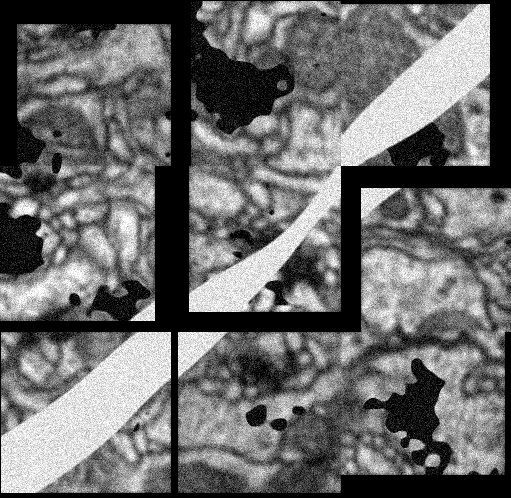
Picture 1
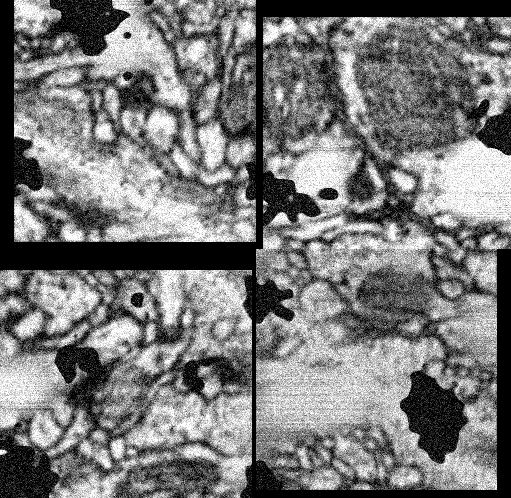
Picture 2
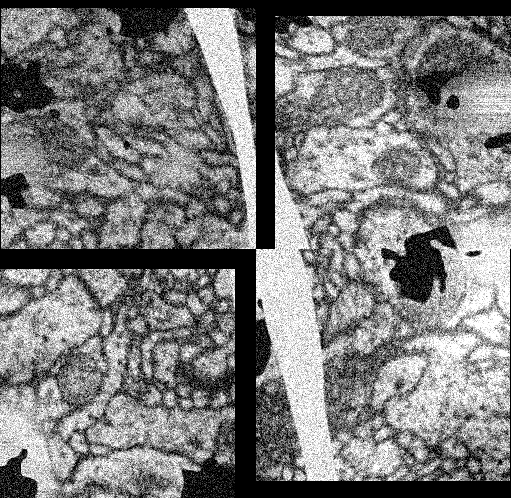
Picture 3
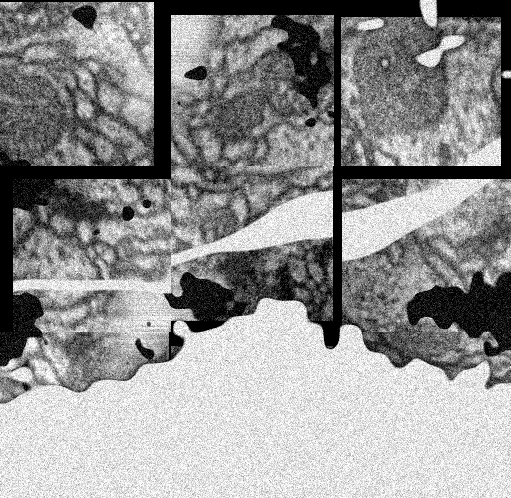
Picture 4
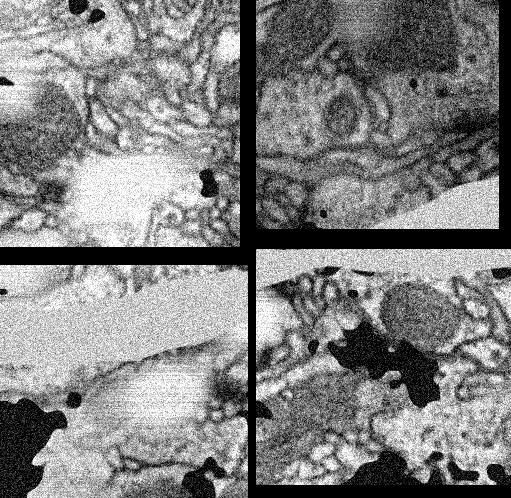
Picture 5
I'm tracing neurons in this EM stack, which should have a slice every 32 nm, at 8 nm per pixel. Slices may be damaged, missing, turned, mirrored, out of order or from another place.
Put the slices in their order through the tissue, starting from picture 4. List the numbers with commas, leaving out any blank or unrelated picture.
4, 2, 1, 5, 3

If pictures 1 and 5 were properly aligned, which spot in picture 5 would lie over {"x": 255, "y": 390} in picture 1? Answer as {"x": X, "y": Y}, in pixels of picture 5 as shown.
{"x": 220, "y": 413}

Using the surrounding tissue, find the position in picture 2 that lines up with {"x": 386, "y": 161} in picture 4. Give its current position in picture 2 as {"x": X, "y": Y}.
{"x": 405, "y": 179}

